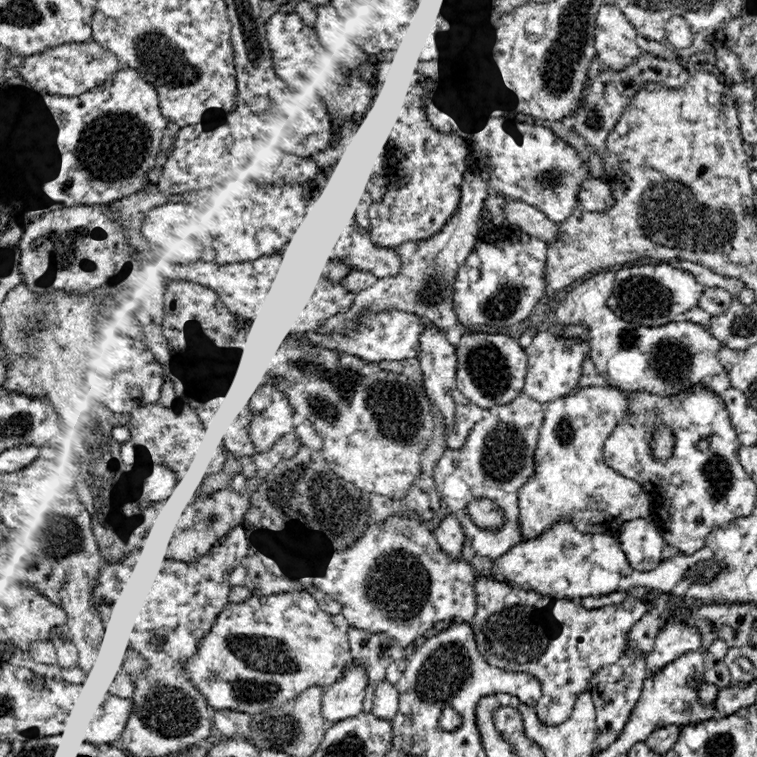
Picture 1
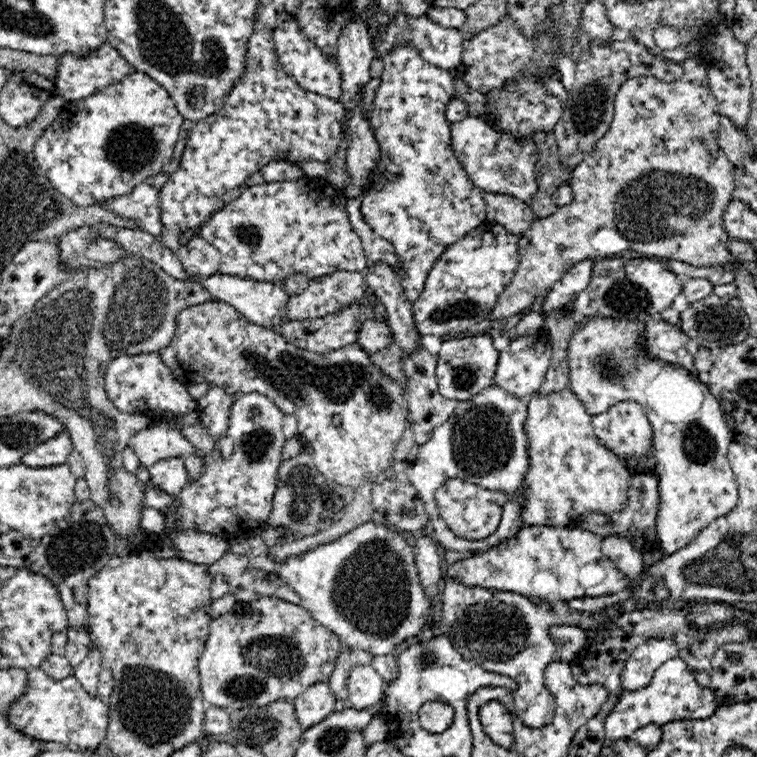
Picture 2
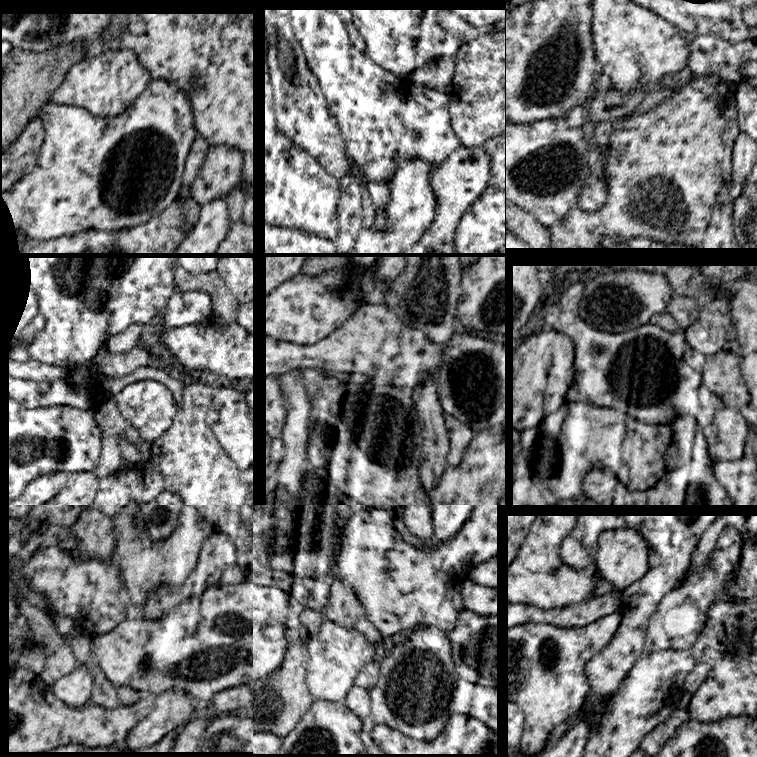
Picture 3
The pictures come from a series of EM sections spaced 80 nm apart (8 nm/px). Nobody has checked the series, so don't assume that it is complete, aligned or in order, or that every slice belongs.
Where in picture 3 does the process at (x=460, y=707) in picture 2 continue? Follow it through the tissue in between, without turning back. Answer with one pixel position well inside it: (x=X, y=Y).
(x=418, y=687)

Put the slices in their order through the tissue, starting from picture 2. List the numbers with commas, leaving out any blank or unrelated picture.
2, 1, 3

